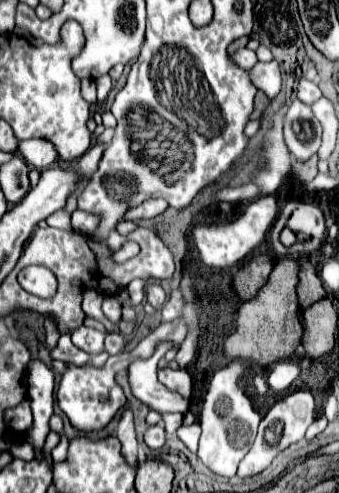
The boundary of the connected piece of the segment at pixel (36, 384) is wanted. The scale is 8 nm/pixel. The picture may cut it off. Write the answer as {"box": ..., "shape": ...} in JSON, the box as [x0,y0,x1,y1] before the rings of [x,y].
{"box":[28,360,54,460],"shape":[[[32,360],[28,370],[28,396],[34,412],[34,426],[28,442],[34,446],[34,460],[42,460],[42,446],[48,436],[48,420],[54,414],[54,372],[40,360]]]}

